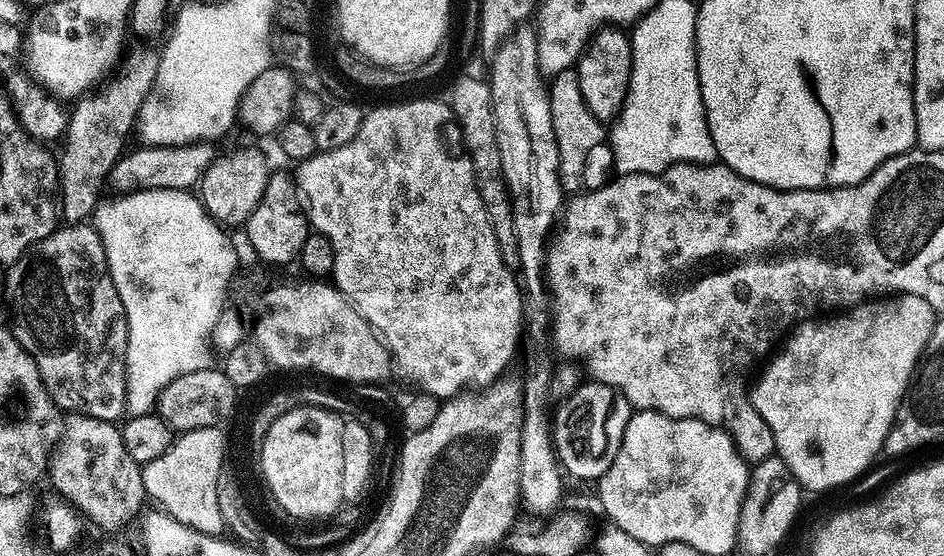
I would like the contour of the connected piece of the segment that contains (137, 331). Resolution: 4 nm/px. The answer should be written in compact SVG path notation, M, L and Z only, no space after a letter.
M138 188L126 196L120 197L117 201L103 199L99 201L93 211L92 225L95 228L103 248L106 250L108 269L111 272L111 278L114 286L118 290L118 298L122 298L122 306L126 310L128 319L128 353L124 359L126 374L128 375L128 394L125 400L126 412L129 417L146 415L151 413L156 406L156 397L159 396L161 389L178 378L182 374L190 374L199 368L209 367L210 360L204 353L204 342L211 337L212 328L218 322L220 313L226 307L226 301L223 300L226 292L226 286L236 270L236 248L232 245L232 240L227 236L225 229L216 223L211 214L205 211L204 205L199 197L187 189L178 188Z

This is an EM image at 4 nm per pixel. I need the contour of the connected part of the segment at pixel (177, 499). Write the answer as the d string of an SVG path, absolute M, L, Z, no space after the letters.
M199 428L179 433L164 453L143 465L144 490L149 501L157 500L159 507L178 522L190 526L207 536L219 537L226 525L218 508L216 469L220 461L220 435L211 428Z

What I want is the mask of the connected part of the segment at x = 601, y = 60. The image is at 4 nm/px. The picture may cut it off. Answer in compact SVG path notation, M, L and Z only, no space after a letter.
M600 26L592 33L580 59L575 65L582 98L602 122L612 122L619 117L620 107L628 93L632 73L632 42L627 31L616 26Z

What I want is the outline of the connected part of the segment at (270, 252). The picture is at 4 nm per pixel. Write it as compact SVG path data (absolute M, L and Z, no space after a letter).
M273 171L266 182L266 190L246 225L248 244L265 260L268 266L288 266L299 257L302 242L306 242L310 221L303 211L296 212L298 193L293 177Z

